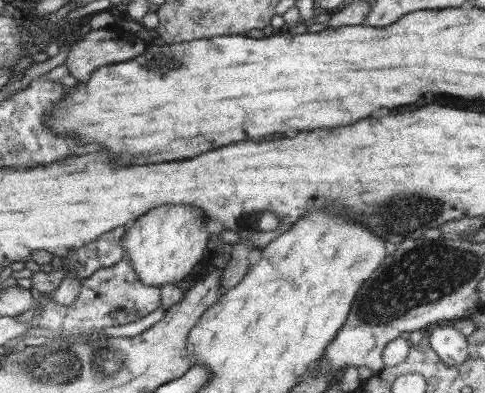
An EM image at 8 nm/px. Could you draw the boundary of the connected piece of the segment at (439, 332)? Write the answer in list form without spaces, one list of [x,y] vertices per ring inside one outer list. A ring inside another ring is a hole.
[[[450,326],[436,327],[430,332],[427,341],[432,350],[448,367],[464,365],[468,358],[468,342],[461,332]]]

